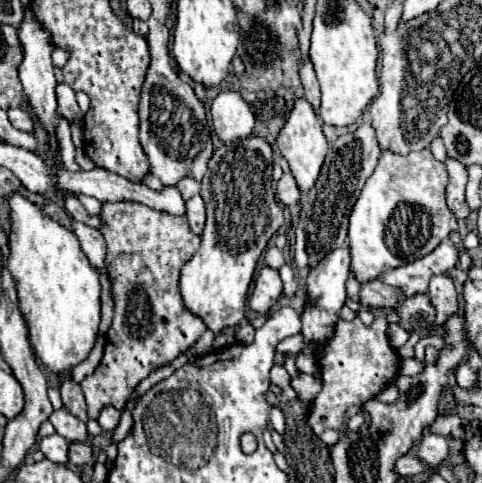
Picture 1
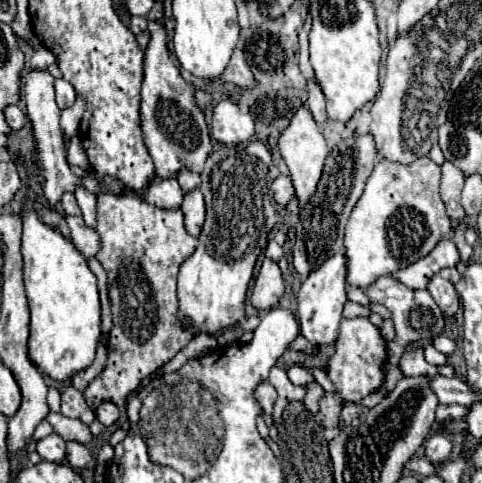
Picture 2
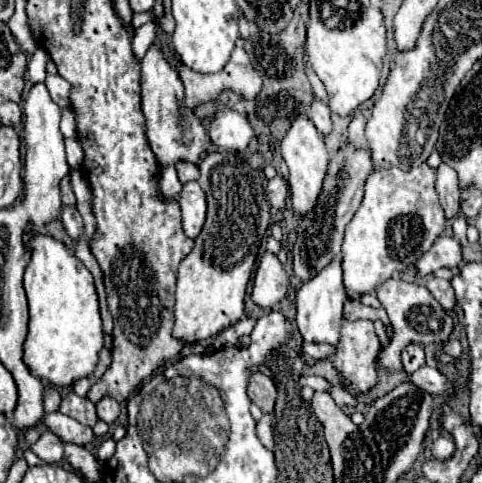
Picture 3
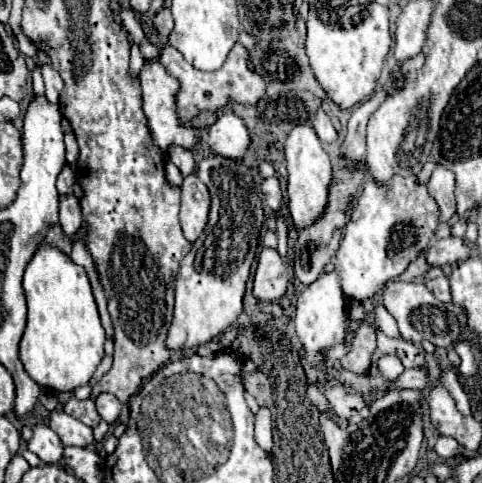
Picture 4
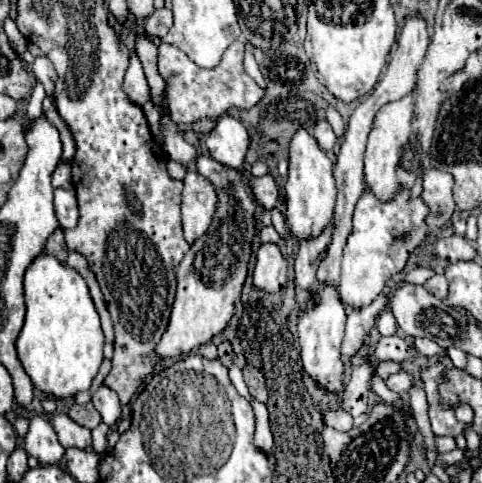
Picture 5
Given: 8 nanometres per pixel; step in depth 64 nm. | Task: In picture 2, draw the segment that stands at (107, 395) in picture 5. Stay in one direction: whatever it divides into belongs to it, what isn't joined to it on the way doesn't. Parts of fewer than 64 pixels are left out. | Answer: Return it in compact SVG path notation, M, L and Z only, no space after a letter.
M104 402L100 404L100 408L96 410L96 418L104 424L104 426L112 426L118 420L118 408L112 402Z

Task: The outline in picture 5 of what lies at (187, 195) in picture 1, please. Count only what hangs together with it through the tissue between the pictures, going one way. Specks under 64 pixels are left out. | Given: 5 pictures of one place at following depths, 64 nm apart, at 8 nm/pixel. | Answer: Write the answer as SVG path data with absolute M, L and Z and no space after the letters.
M164 116L160 124L162 124L164 136L166 136L166 140L164 140L164 150L166 150L168 158L174 160L174 162L180 162L184 168L188 168L188 166L196 160L196 150L194 150L194 146L184 140L184 136L178 132L176 124L174 124L170 118Z

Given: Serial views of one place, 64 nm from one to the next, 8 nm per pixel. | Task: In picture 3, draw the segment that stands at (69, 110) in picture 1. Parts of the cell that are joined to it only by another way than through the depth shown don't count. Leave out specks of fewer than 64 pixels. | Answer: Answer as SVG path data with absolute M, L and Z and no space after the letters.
M48 74L46 76L46 84L48 84L48 90L50 90L52 100L58 106L70 106L72 104L72 100L70 100L70 84L62 76Z

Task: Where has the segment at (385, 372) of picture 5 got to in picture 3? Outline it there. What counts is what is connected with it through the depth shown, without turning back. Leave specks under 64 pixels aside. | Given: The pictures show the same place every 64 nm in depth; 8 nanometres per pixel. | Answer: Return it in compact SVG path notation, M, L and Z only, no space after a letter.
M390 278L390 280L382 282L380 286L376 286L376 298L386 308L388 318L392 320L392 326L394 326L394 336L392 336L390 344L380 352L380 358L378 358L378 362L382 366L386 366L388 370L402 370L400 354L412 342L440 344L440 342L448 340L452 326L454 326L452 316L444 308L440 308L440 304L434 300L434 296L428 292L426 286L410 284L410 282L404 282L402 278Z

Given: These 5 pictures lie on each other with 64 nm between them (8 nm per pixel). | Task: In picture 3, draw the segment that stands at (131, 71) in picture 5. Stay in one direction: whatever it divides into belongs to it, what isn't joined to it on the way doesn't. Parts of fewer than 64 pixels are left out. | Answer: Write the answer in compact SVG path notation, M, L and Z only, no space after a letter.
M148 22L148 24L140 26L140 28L134 32L134 36L132 36L132 48L134 48L138 60L146 54L146 50L148 50L150 44L154 42L154 38L156 38L156 22Z

